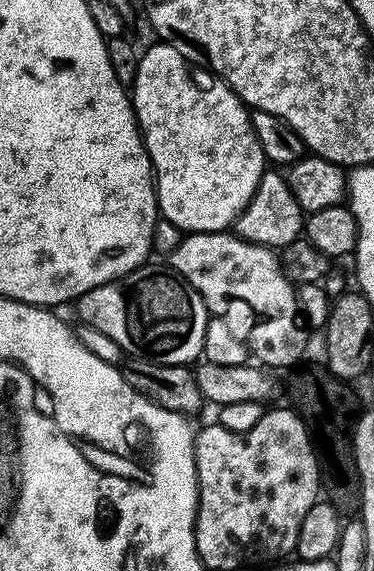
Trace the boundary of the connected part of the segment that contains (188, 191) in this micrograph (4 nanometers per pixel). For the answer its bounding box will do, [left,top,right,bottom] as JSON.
[130,42,266,233]

